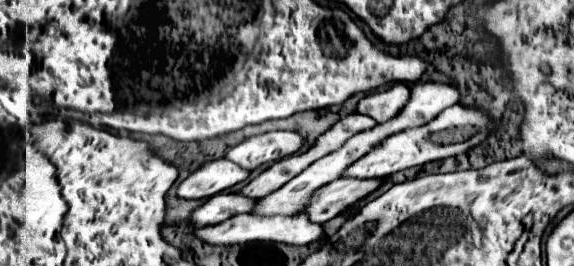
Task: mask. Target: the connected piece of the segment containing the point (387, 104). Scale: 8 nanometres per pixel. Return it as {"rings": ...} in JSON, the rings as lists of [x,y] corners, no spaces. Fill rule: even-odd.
{"rings":[[[395,82],[385,90],[365,94],[357,102],[357,112],[371,116],[375,122],[385,122],[389,120],[389,116],[395,116],[399,112],[405,100],[409,100],[409,86],[403,82]]]}

